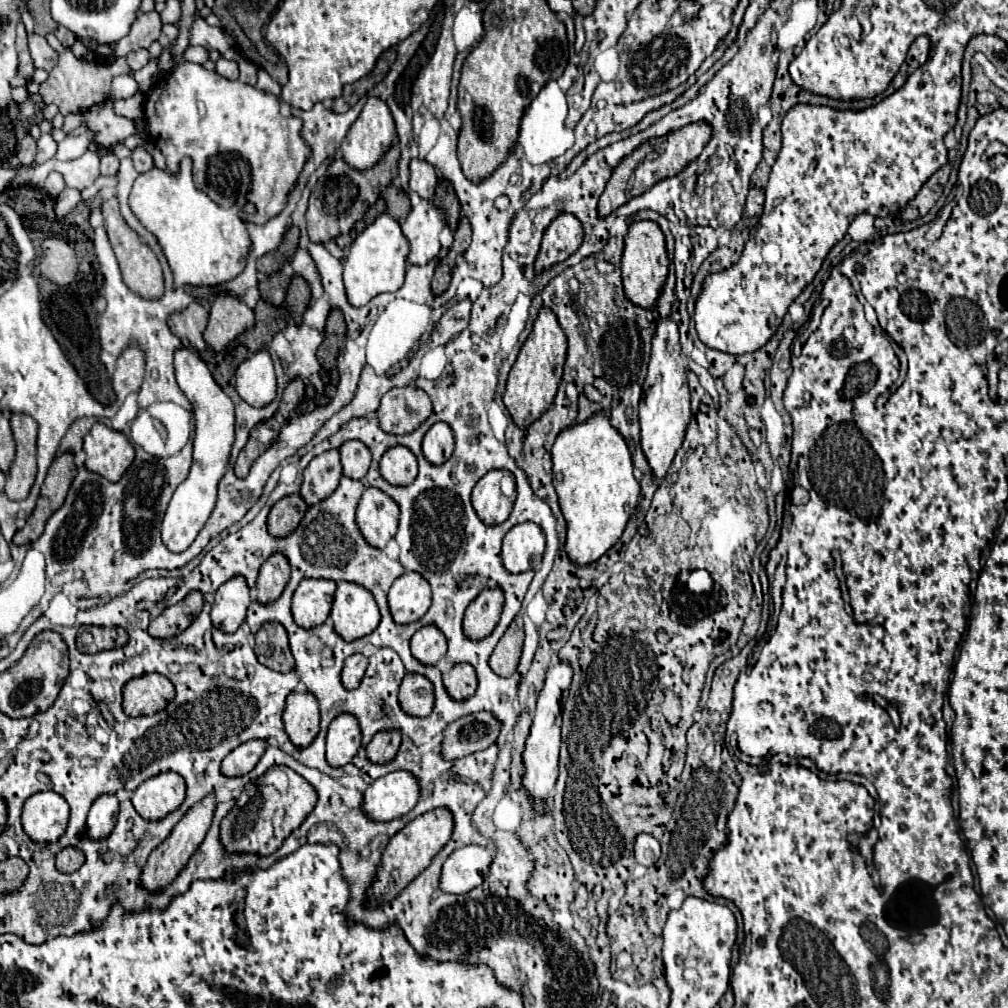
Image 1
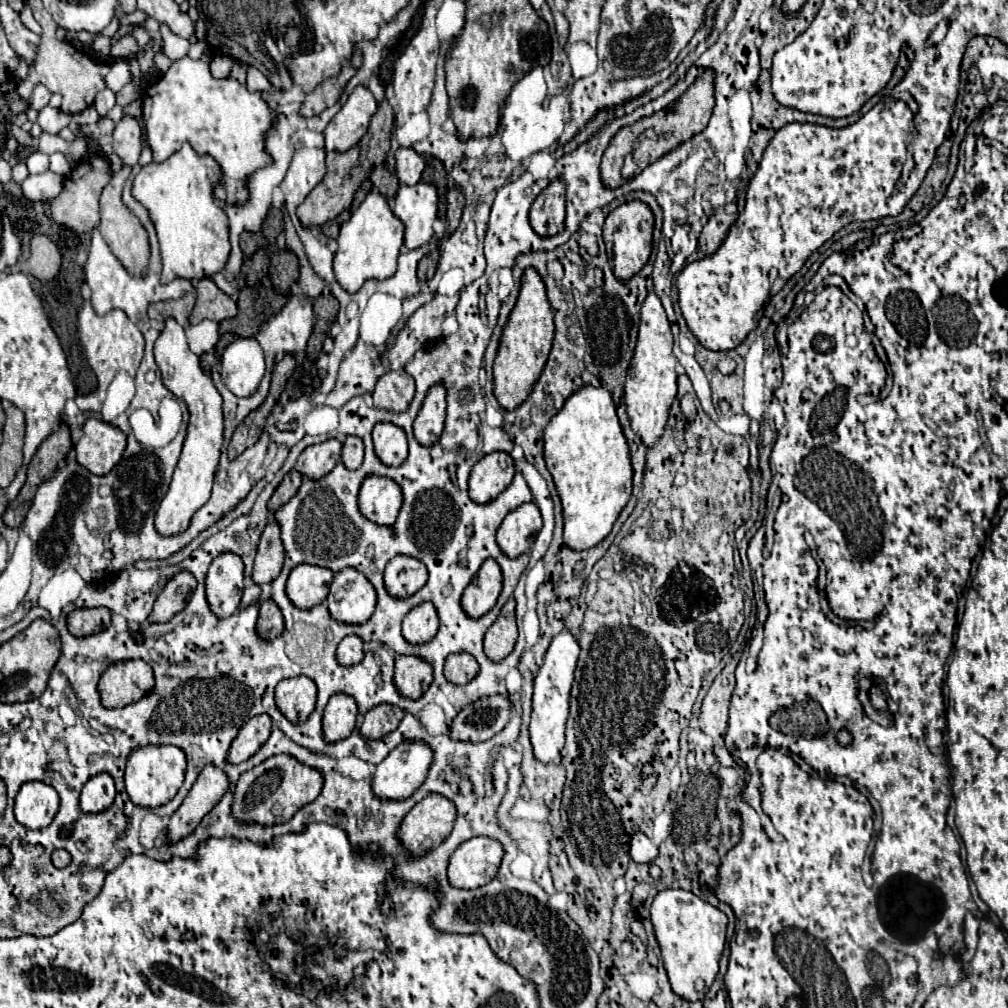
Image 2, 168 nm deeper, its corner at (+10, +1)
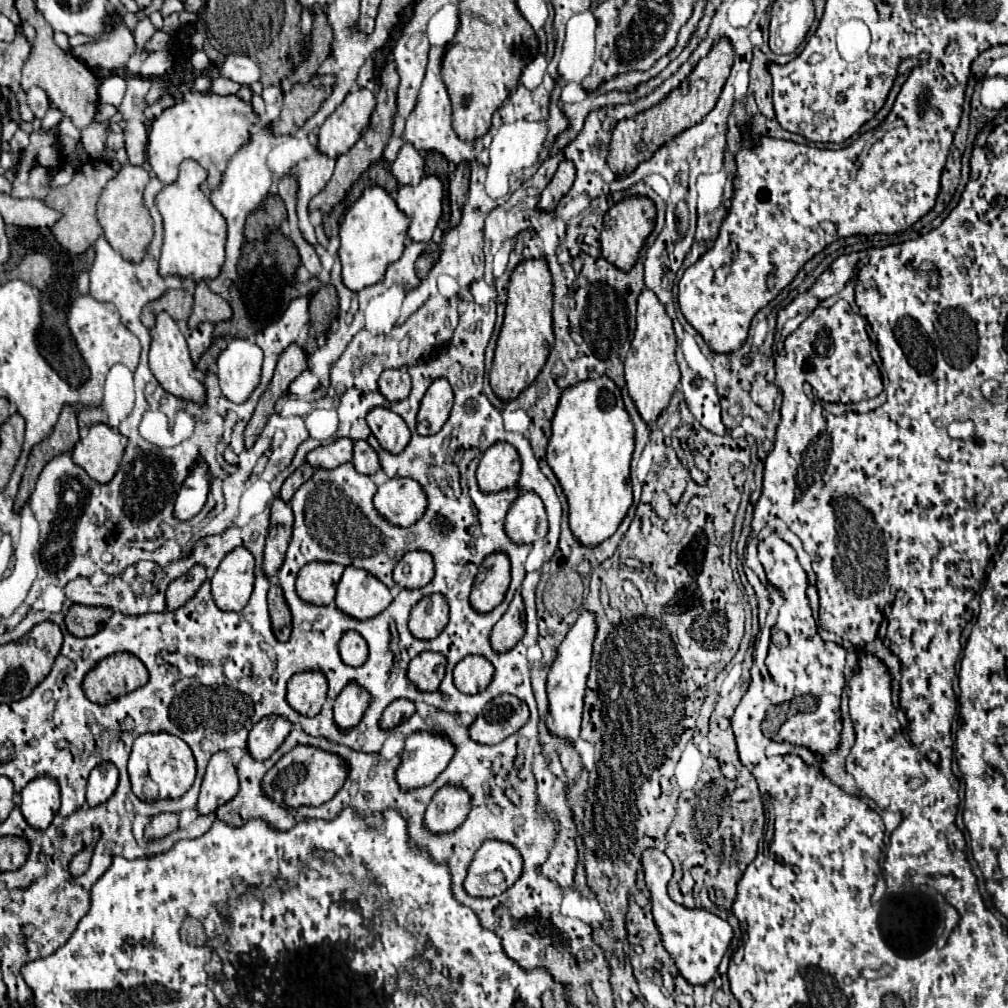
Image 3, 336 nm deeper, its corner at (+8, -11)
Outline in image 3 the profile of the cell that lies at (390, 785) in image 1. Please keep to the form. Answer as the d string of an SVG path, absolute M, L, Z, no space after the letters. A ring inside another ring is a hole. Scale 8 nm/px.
M424 731L412 733L406 739L394 779L402 791L426 787L446 769L452 755L454 747L446 737Z

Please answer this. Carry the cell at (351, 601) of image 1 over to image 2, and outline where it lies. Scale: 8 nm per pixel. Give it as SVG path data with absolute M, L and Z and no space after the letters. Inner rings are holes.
M346 567L334 575L330 583L328 609L340 623L360 625L370 619L376 605L376 589L368 577L352 567Z

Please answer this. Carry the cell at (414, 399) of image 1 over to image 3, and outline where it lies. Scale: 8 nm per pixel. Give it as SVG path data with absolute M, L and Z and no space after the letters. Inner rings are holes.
M386 369L378 379L378 389L388 401L404 401L410 395L410 377L406 369Z

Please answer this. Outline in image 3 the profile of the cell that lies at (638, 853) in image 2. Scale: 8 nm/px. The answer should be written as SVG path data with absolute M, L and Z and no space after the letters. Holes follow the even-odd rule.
M646 849L642 853L642 867L646 875L646 885L652 893L652 913L654 913L654 923L660 931L662 945L674 959L680 975L690 983L690 985L706 985L710 983L716 973L722 955L726 953L730 939L732 939L732 927L720 919L718 915L706 911L706 909L686 909L678 903L674 903L668 893L666 893L666 883L672 877L672 863L670 859L658 851L658 849Z

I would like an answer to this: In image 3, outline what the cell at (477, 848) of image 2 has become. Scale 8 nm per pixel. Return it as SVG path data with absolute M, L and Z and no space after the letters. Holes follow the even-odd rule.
M484 841L474 853L464 879L464 889L470 897L494 897L504 893L522 873L522 857L502 841Z

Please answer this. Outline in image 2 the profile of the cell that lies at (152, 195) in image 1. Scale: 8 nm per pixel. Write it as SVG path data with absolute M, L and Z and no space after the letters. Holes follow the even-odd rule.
M184 143L182 145L182 149L178 151L178 153L174 153L172 157L168 157L166 161L162 161L162 163L150 163L150 165L146 165L146 167L142 167L142 171L136 175L136 179L134 179L134 189L132 189L132 193L134 193L134 197L150 211L150 219L152 219L152 223L154 223L154 227L156 227L156 233L158 233L158 241L160 241L160 253L162 253L162 275L160 275L160 281L162 283L170 283L172 279L176 279L176 277L182 277L182 279L190 279L190 281L198 281L198 279L202 279L202 277L212 277L214 273L218 273L220 269L224 269L224 265L226 265L226 261L228 261L228 255L230 255L230 241L228 241L228 217L226 217L226 213L224 213L224 209L216 203L216 199L214 193L212 193L212 189L214 189L214 185L218 184L218 181L222 179L222 171L216 163L216 161L212 157L208 157L208 155L200 155L200 153L196 153L188 143Z

